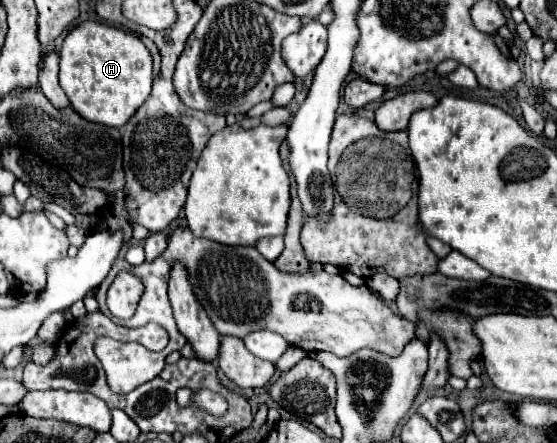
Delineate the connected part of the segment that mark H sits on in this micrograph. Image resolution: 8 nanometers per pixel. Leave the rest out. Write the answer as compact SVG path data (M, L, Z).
M86 21L72 29L60 49L60 87L78 115L90 123L120 129L152 89L152 55L132 33L106 23Z

